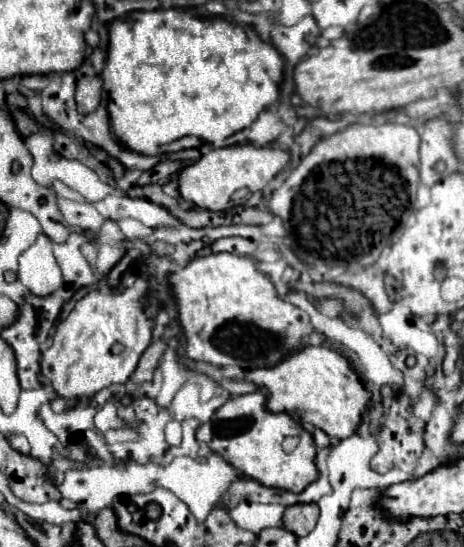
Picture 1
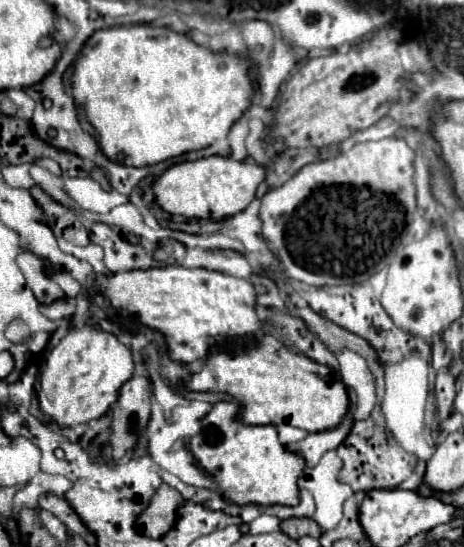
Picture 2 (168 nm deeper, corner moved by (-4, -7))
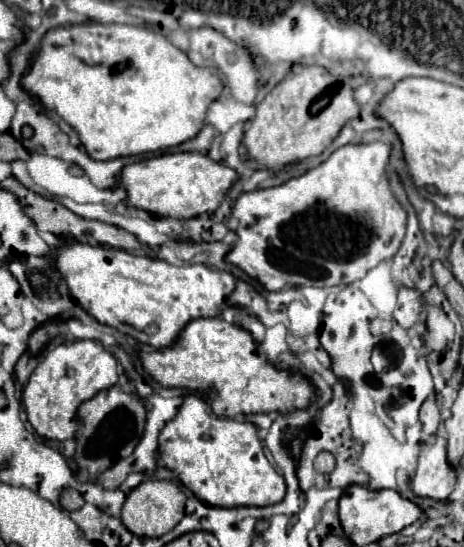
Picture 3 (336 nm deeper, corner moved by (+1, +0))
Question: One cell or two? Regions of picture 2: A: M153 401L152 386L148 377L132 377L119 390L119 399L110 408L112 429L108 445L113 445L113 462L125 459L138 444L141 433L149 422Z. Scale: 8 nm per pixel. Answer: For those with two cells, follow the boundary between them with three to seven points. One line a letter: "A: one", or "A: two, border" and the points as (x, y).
A: one

